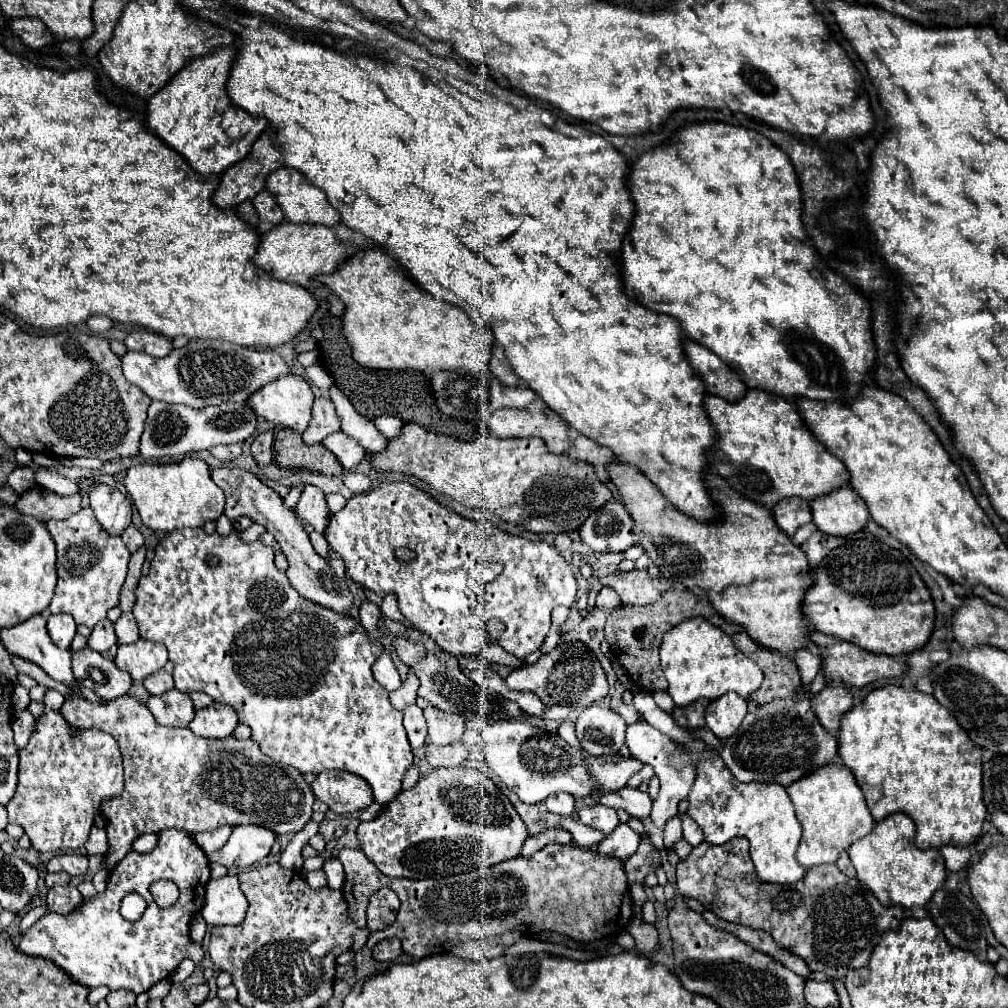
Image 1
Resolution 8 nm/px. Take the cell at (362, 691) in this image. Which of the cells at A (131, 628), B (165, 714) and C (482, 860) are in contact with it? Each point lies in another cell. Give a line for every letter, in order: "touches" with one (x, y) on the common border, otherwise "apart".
A: touches (136, 623)
B: touches (182, 690)
C: touches (392, 799)

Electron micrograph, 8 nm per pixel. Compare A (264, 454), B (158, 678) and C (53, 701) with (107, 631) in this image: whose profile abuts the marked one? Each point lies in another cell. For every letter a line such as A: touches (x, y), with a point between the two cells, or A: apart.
A: apart
B: apart
C: apart

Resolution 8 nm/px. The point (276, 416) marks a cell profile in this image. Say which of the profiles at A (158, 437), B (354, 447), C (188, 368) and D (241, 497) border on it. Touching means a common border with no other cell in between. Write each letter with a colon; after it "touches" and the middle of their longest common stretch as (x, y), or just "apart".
A: touches (253, 409)
B: apart
C: touches (267, 383)
D: apart

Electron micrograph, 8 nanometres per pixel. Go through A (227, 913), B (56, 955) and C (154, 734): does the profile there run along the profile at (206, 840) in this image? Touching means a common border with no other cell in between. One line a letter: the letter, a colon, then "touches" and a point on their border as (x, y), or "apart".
A: apart
B: touches (200, 846)
C: touches (214, 828)

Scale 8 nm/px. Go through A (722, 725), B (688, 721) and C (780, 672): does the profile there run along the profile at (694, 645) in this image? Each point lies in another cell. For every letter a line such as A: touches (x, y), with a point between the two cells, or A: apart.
A: touches (726, 692)
B: touches (693, 701)
C: touches (764, 675)

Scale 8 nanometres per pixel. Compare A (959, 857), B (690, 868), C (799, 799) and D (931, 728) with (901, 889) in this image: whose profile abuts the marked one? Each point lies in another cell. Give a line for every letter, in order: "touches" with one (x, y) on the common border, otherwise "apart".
A: touches (943, 860)
B: touches (877, 897)
C: touches (862, 836)
D: touches (915, 829)

